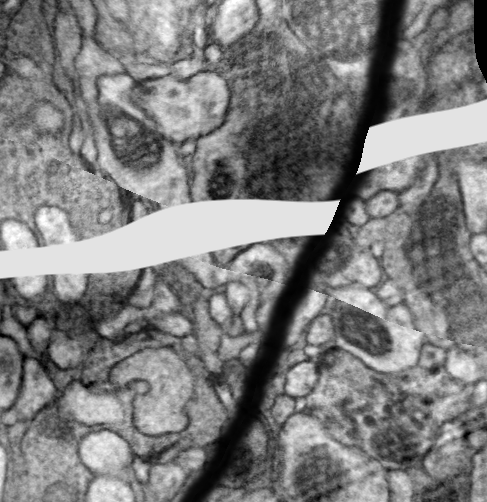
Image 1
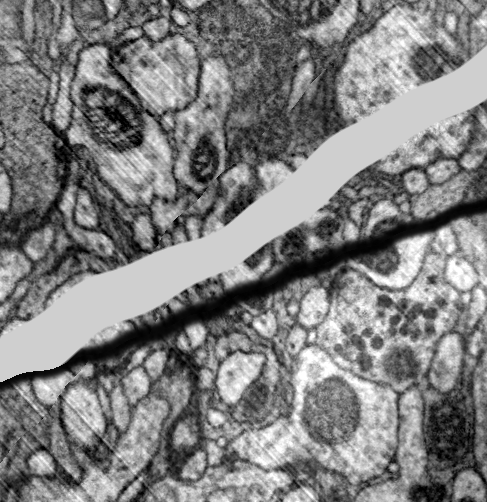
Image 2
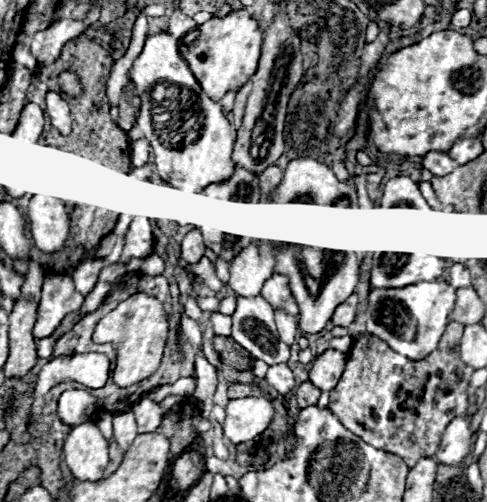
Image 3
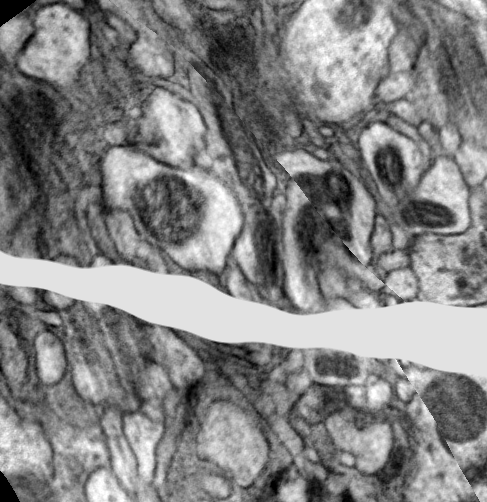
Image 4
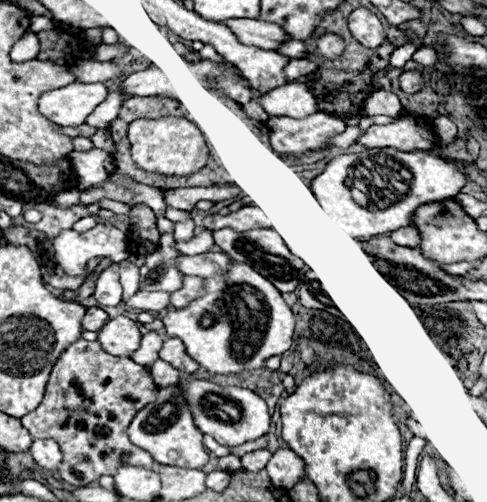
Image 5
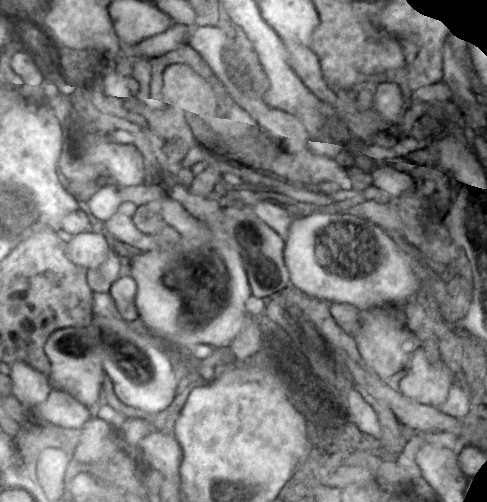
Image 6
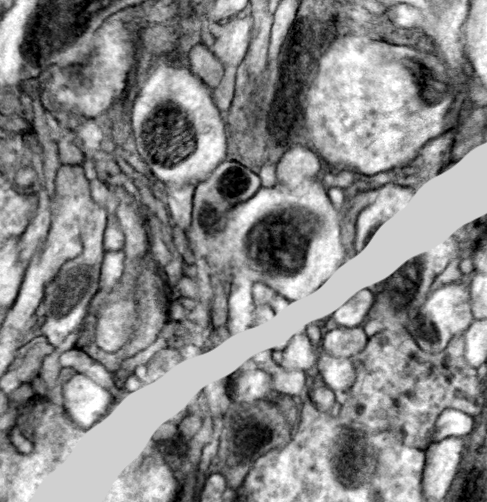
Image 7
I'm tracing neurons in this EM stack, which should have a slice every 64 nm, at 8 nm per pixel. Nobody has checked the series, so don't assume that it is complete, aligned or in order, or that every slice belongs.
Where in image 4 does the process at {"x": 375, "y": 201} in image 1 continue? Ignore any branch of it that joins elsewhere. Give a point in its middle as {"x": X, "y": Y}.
{"x": 405, "y": 51}

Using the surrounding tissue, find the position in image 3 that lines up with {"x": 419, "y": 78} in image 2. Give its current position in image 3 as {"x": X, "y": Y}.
{"x": 462, "y": 96}

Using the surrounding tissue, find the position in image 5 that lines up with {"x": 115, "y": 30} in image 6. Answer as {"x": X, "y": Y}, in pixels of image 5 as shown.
{"x": 58, "y": 125}

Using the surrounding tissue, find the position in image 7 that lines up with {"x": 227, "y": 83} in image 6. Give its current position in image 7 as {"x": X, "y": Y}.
{"x": 88, "y": 296}

